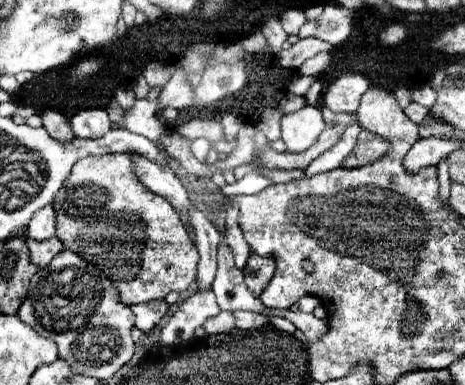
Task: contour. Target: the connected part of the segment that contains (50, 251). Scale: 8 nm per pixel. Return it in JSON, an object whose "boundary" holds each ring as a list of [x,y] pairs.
{"boundary":[[[53,236],[51,240],[45,240],[45,242],[35,242],[35,240],[27,238],[27,246],[29,246],[29,252],[31,252],[33,264],[37,268],[45,268],[63,250],[63,244],[57,236]]]}

